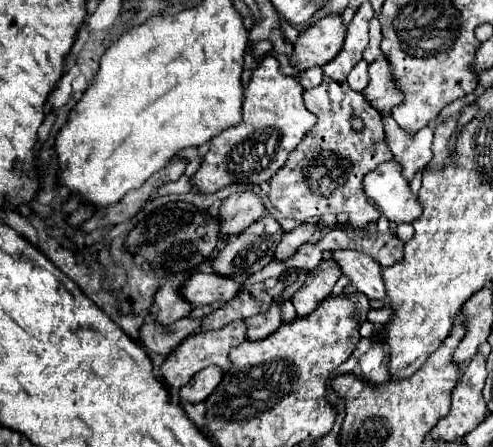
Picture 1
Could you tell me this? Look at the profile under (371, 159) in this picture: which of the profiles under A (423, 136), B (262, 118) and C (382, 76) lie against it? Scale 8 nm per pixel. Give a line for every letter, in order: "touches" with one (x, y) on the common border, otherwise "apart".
A: touches (384, 138)
B: touches (304, 134)
C: touches (372, 105)

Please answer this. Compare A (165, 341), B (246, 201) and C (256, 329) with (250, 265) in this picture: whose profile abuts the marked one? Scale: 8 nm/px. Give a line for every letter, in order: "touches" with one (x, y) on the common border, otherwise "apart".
A: apart
B: touches (243, 229)
C: apart

